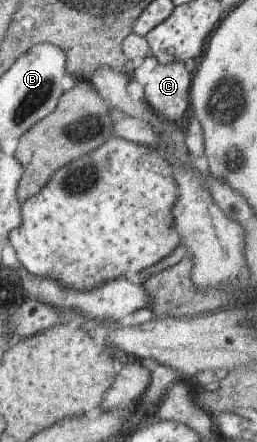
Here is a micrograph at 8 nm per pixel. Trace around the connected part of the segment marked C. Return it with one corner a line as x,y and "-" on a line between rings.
147,55
141,60
138,67
133,68
133,79
143,86
144,102
157,115
173,122
189,108
189,90
192,73
185,69
183,62
160,64
153,57

